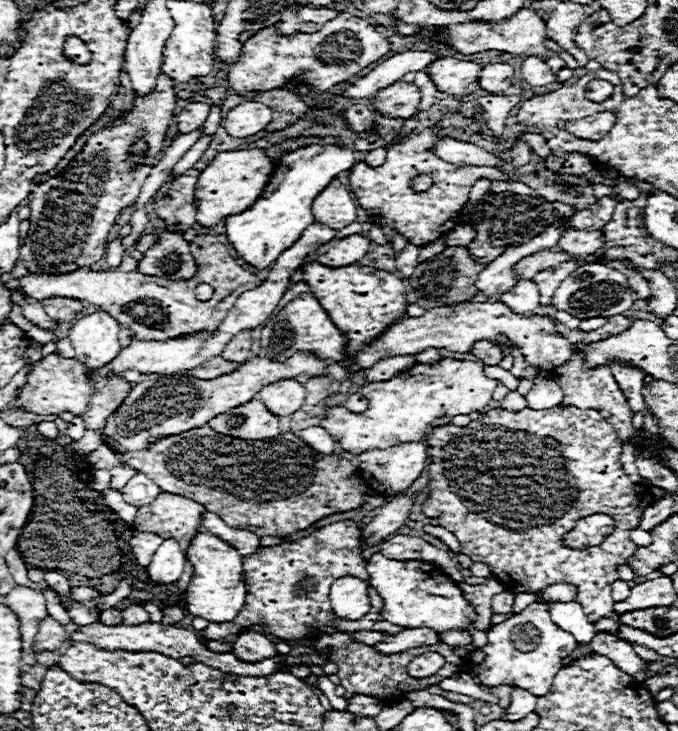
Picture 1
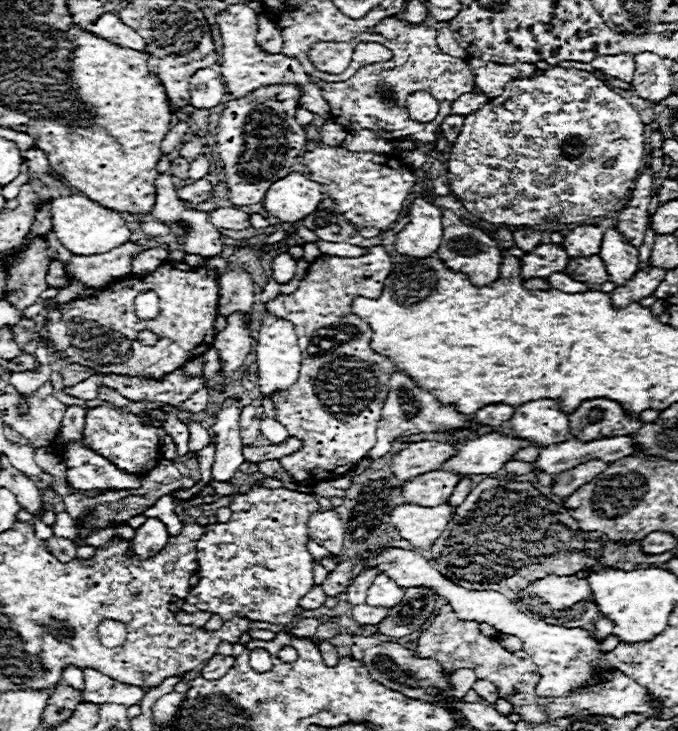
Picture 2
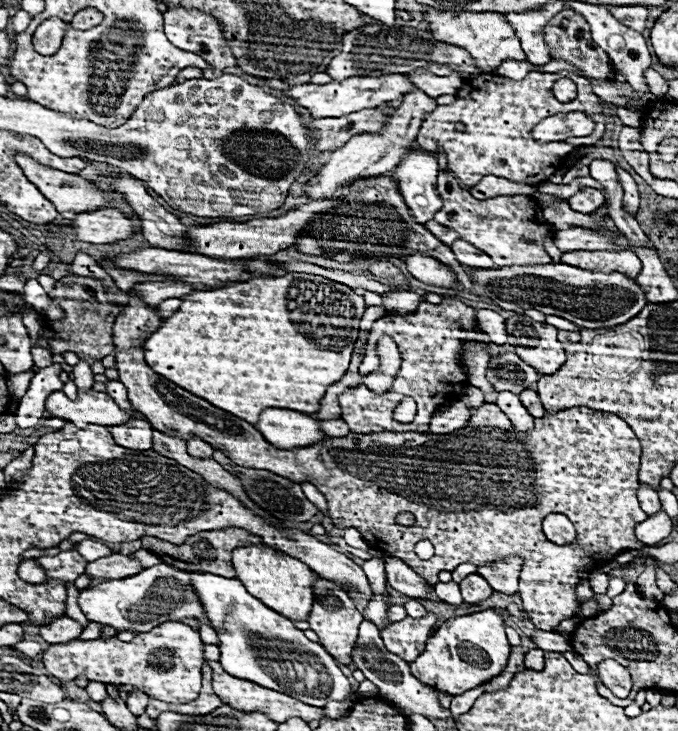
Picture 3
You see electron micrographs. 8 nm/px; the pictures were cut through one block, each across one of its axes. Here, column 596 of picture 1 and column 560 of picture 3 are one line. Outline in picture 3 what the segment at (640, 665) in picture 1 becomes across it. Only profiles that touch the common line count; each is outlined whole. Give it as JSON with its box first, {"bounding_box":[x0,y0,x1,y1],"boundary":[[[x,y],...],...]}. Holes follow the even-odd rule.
{"bounding_box":[532,629,570,652],"boundary":[[[535,629],[532,636],[532,642],[536,642],[536,646],[540,648],[540,650],[544,650],[544,652],[550,652],[550,650],[554,650],[554,652],[568,652],[570,650],[570,644],[568,644],[568,640],[555,631],[542,631],[540,629]]]}

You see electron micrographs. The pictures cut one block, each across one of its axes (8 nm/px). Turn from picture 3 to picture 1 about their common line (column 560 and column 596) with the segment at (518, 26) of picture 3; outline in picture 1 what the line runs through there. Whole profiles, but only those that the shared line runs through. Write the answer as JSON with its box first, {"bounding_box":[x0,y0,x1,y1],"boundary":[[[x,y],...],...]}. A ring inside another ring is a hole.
{"bounding_box":[546,2,600,66],"boundary":[[[560,2],[546,18],[546,36],[550,40],[554,40],[556,44],[560,44],[566,52],[570,52],[574,56],[574,60],[578,62],[578,66],[586,66],[588,56],[574,46],[572,34],[576,32],[578,24],[582,20],[586,20],[590,14],[594,14],[596,10],[600,10],[598,2],[594,2],[590,6],[582,6],[582,4],[574,4],[574,2]]]}

